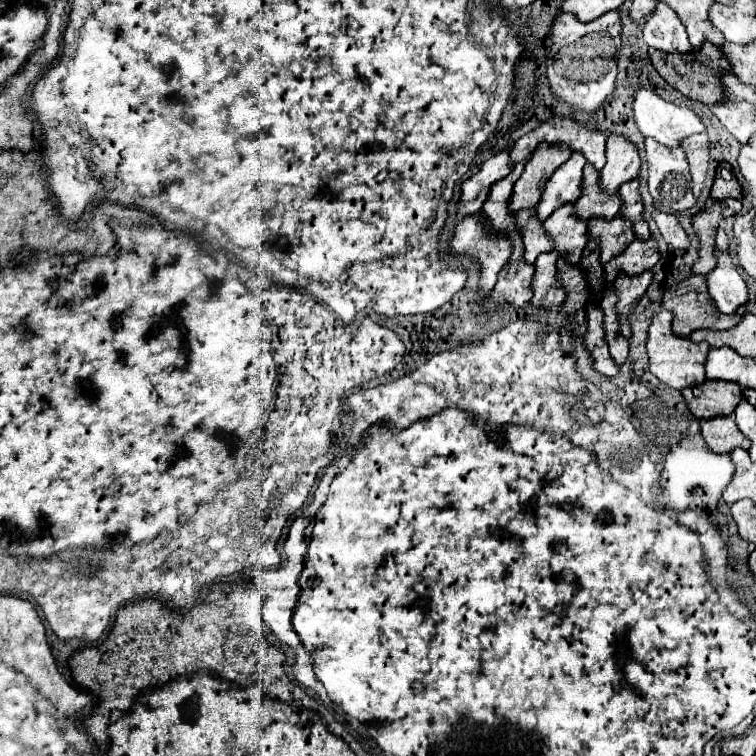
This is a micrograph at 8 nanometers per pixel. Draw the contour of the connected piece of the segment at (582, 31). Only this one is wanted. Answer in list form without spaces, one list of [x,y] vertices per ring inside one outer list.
[[[613,9],[603,13],[601,17],[583,23],[571,13],[563,13],[553,29],[553,59],[547,61],[547,79],[551,83],[551,91],[559,101],[581,107],[589,113],[597,111],[603,101],[613,93],[615,77],[617,77],[617,57],[621,49],[621,11]]]

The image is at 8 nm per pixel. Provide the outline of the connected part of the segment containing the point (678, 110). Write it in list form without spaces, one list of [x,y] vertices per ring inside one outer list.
[[[647,87],[635,93],[633,115],[645,137],[653,137],[667,147],[679,147],[685,137],[705,131],[703,121],[689,107],[663,101]]]

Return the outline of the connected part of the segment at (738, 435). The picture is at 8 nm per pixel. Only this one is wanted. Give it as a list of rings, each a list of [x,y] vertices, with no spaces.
[[[731,417],[701,419],[701,433],[707,447],[715,453],[731,453],[737,447],[751,447],[751,441],[735,427],[735,421]]]

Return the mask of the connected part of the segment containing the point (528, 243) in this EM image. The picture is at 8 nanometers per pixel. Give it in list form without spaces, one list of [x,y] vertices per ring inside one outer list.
[[[525,209],[525,211],[517,211],[515,215],[517,219],[517,229],[523,235],[523,245],[525,245],[525,259],[529,259],[529,263],[535,263],[539,253],[545,251],[553,251],[553,241],[547,235],[547,231],[543,229],[543,221],[539,221],[535,217],[535,209]]]

